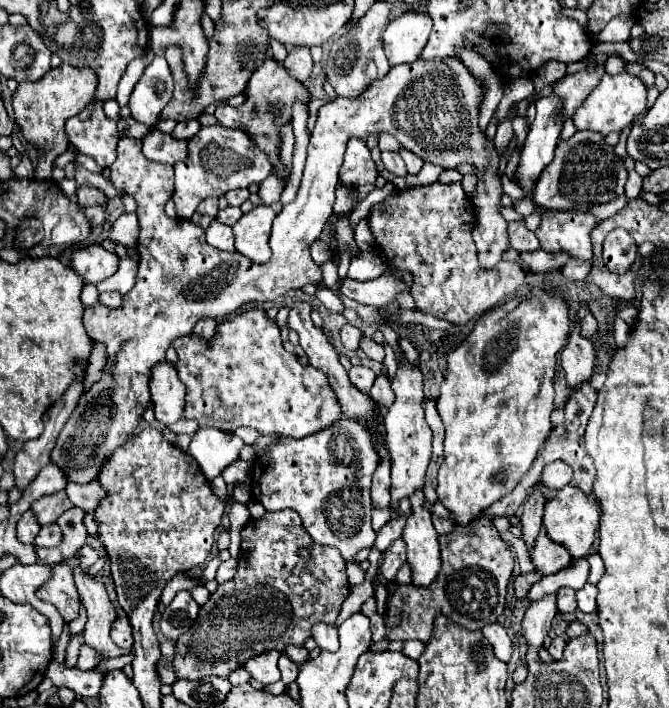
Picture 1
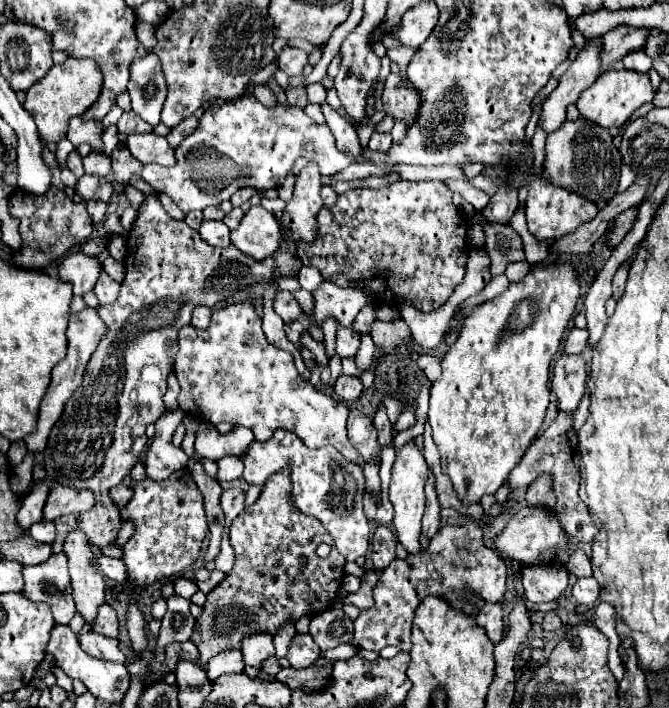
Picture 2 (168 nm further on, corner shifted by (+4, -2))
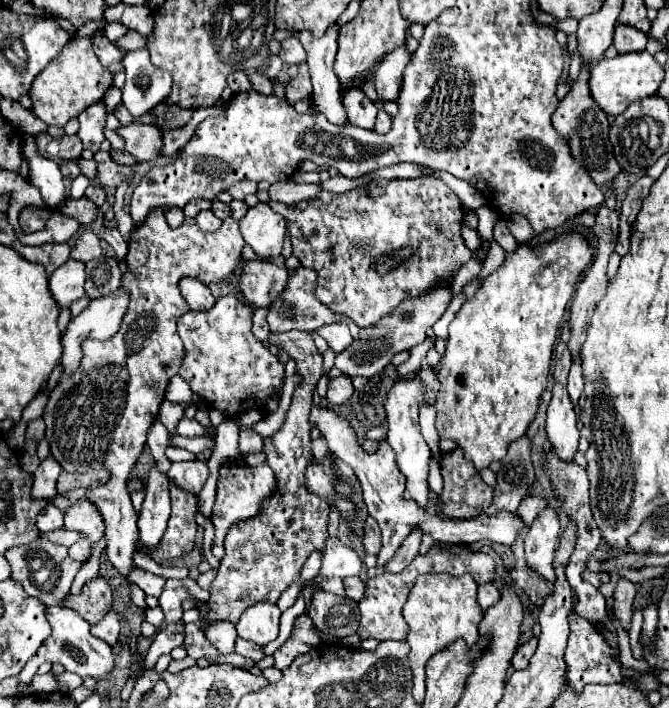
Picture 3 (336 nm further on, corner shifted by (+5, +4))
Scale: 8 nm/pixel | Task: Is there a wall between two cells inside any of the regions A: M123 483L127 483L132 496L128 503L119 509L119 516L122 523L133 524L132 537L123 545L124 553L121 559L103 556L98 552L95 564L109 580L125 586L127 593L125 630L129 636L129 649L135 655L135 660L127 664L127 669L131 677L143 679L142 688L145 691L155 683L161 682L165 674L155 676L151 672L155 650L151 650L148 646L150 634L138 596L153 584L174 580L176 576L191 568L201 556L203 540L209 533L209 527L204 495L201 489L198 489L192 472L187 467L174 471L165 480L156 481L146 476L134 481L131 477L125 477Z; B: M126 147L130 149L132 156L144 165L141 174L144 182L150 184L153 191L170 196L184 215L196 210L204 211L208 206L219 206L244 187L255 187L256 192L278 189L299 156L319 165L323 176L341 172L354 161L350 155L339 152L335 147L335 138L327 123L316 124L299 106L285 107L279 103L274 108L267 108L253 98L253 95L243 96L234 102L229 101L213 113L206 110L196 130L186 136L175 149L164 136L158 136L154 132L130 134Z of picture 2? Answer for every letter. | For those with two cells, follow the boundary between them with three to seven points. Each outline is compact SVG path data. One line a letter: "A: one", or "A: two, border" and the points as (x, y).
A: two, border (121, 558), (126, 571), (125, 586)
B: two, border (175, 149), (175, 163), (173, 165), (166, 166), (152, 162), (144, 165)

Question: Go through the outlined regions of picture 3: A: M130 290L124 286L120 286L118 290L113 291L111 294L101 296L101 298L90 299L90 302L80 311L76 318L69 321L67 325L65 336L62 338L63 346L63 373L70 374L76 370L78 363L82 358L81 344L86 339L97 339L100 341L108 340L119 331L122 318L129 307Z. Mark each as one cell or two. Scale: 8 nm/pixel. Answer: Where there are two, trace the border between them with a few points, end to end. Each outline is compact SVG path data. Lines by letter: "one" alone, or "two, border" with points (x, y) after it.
A: one

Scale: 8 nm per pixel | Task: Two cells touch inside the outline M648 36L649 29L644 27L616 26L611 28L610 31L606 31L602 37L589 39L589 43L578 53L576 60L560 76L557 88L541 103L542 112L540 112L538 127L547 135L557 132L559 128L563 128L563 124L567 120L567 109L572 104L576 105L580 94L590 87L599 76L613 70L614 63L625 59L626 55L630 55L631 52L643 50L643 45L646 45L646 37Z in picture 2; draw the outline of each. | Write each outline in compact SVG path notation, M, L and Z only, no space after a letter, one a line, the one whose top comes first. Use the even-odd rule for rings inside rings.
M616 26L601 37L599 76L613 70L614 63L625 59L631 52L639 52L646 45L649 29L633 26Z
M601 37L589 39L589 43L578 53L576 60L560 76L557 88L543 100L538 127L547 135L563 128L567 120L567 109L576 105L580 94L599 77Z

